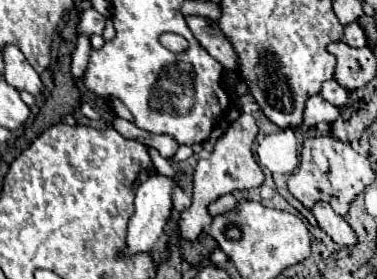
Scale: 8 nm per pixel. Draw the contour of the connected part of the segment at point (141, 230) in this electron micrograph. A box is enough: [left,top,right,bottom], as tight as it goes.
[126,175,180,255]

